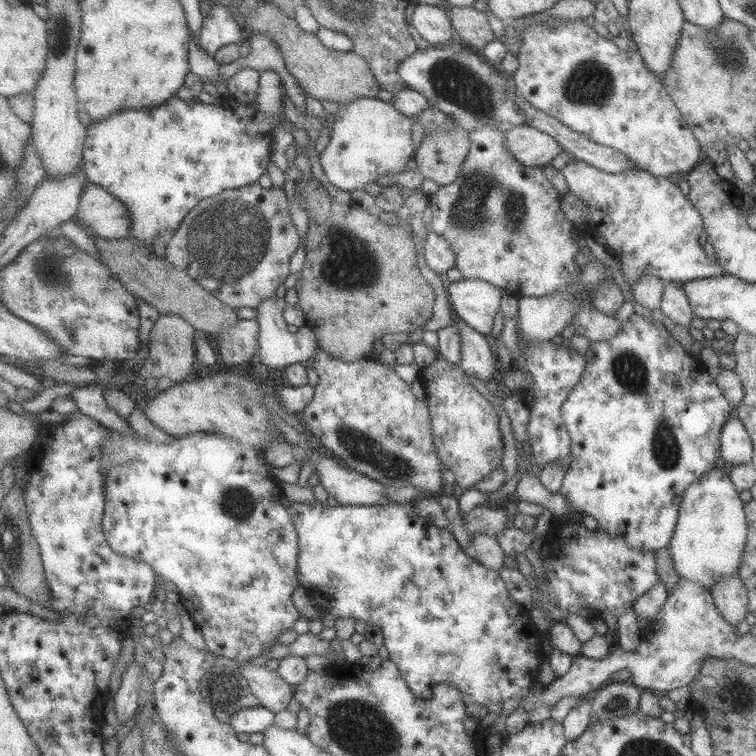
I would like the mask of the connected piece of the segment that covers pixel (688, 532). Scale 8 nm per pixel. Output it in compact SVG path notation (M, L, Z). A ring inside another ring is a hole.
M714 467L698 478L682 496L679 518L669 550L679 578L696 581L712 590L722 575L739 573L748 540L745 503L723 469Z

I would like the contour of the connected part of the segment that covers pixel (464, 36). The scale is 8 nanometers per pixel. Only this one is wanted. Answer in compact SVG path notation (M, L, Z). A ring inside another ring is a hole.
M454 7L450 14L457 29L458 39L475 50L486 49L493 41L499 39L486 12L472 7Z

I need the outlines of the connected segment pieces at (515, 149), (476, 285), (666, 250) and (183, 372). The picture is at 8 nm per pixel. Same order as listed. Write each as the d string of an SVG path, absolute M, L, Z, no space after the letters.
M524 125L508 131L507 147L525 165L544 167L563 151L556 138L532 125Z
M465 278L462 281L447 283L447 287L448 297L456 310L455 316L468 321L474 328L490 336L496 324L496 316L502 310L507 292L487 280L476 278Z
M573 160L563 169L569 192L582 200L592 212L592 226L596 224L598 236L606 246L620 254L620 268L626 280L633 286L640 275L649 274L660 277L664 282L686 282L701 278L724 275L724 268L716 256L709 258L698 243L704 232L702 215L687 196L682 194L679 185L673 184L668 177L654 176L647 170L632 168L618 173L602 171L584 161Z
M180 314L161 315L152 329L150 347L151 353L140 369L138 379L146 378L170 378L173 383L186 382L198 362L198 350L196 349L197 328L188 322L187 318Z

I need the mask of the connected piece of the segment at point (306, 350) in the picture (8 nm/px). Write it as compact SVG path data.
M274 296L268 298L266 302L262 302L256 310L258 310L258 322L261 324L260 335L260 354L258 360L266 364L268 367L284 369L296 363L310 363L314 357L318 355L320 349L320 340L314 328L303 326L298 332L290 332L290 324L284 318L286 312L286 298Z

